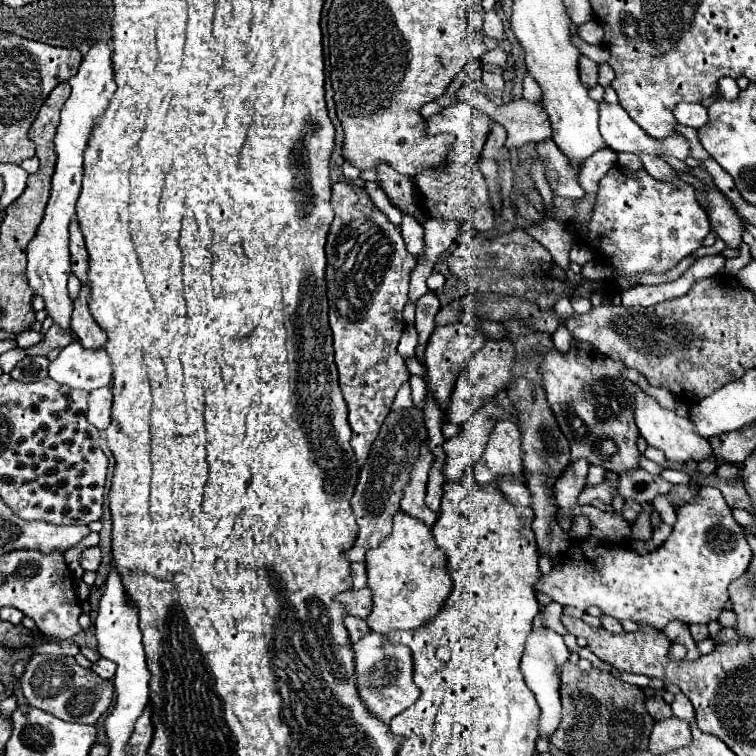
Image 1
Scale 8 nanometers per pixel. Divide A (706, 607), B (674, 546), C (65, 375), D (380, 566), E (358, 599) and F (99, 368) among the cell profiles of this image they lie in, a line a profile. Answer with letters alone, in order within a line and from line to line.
A B
C F
D
E

